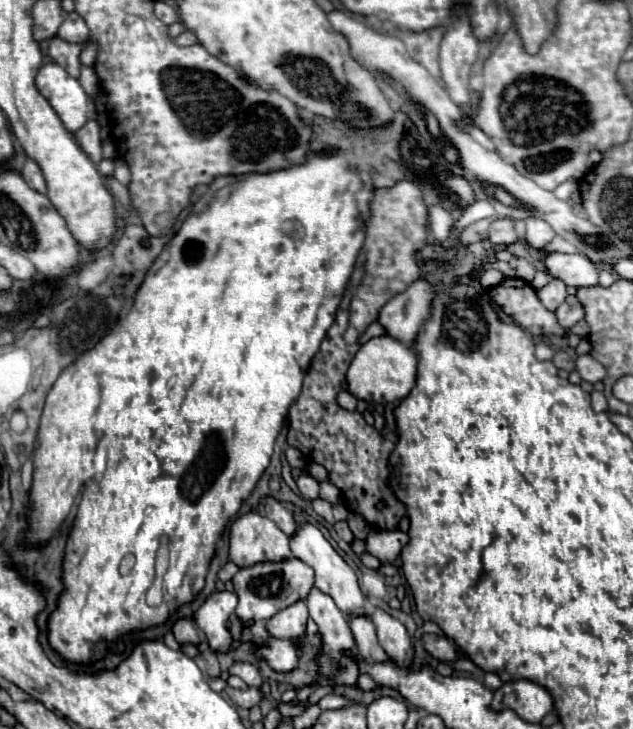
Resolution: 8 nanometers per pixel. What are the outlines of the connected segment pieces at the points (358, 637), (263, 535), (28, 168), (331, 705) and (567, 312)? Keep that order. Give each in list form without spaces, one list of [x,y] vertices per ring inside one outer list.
[[[348,615],[348,625],[356,641],[356,651],[366,659],[366,661],[386,661],[388,655],[384,649],[378,645],[374,625],[368,615]]]
[[[250,511],[230,527],[230,561],[248,567],[260,561],[280,561],[292,557],[288,537],[274,521]]]
[[[28,159],[24,163],[24,169],[22,169],[22,177],[24,181],[32,187],[32,189],[38,189],[38,193],[46,193],[46,181],[42,177],[42,171],[38,167],[38,163],[34,159]]]
[[[326,695],[318,701],[318,707],[320,709],[340,709],[340,707],[346,707],[346,705],[352,705],[354,701],[344,697],[344,695]]]
[[[568,295],[566,301],[556,309],[556,317],[564,329],[572,329],[584,317],[584,309],[574,295]]]

